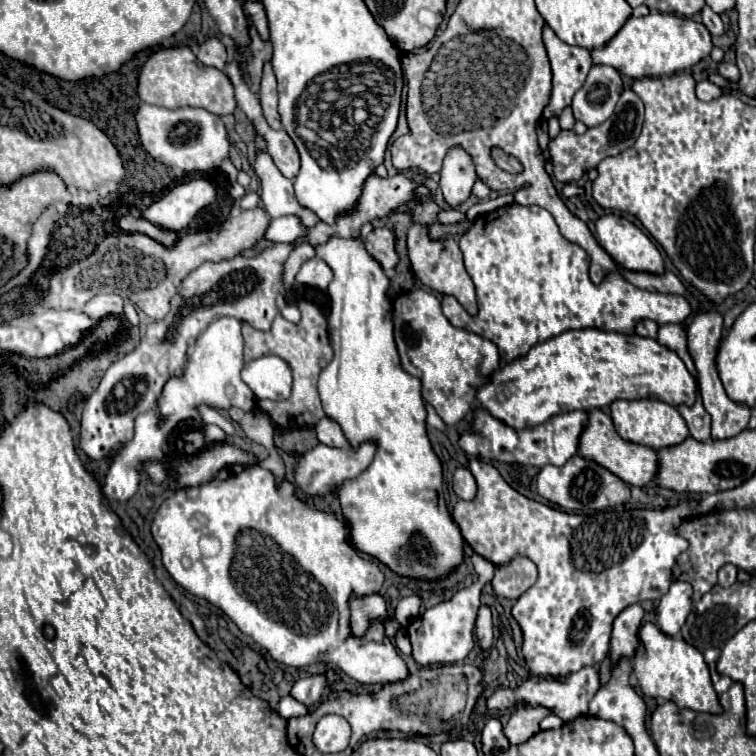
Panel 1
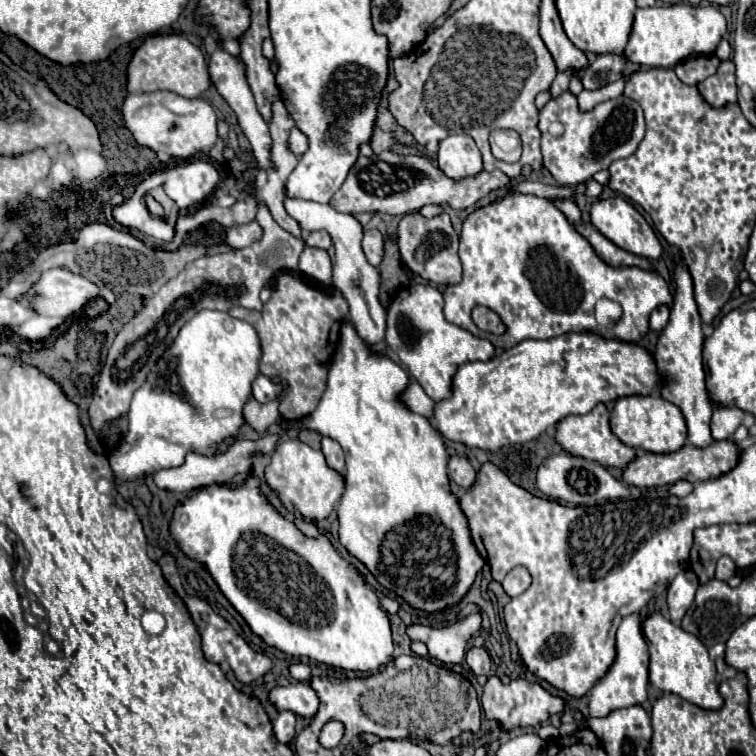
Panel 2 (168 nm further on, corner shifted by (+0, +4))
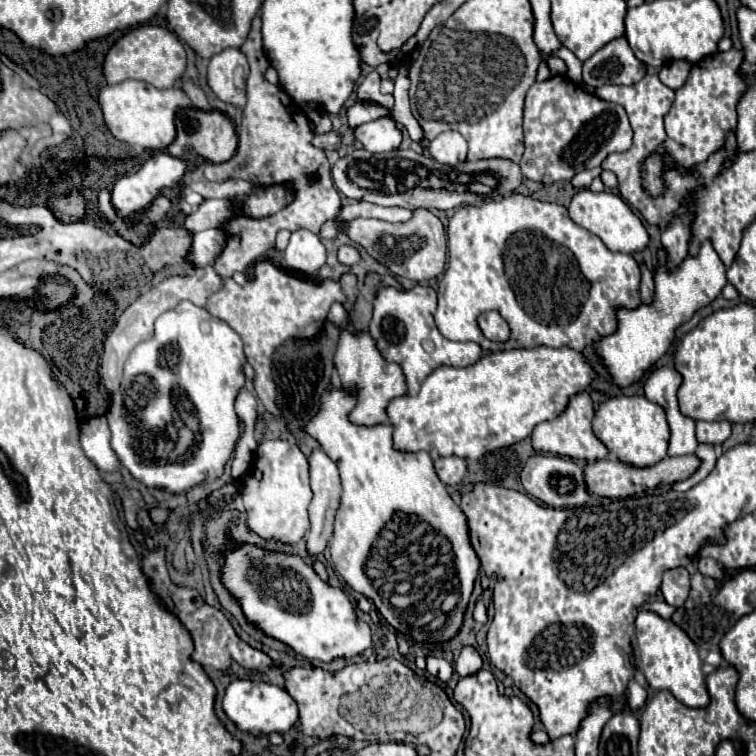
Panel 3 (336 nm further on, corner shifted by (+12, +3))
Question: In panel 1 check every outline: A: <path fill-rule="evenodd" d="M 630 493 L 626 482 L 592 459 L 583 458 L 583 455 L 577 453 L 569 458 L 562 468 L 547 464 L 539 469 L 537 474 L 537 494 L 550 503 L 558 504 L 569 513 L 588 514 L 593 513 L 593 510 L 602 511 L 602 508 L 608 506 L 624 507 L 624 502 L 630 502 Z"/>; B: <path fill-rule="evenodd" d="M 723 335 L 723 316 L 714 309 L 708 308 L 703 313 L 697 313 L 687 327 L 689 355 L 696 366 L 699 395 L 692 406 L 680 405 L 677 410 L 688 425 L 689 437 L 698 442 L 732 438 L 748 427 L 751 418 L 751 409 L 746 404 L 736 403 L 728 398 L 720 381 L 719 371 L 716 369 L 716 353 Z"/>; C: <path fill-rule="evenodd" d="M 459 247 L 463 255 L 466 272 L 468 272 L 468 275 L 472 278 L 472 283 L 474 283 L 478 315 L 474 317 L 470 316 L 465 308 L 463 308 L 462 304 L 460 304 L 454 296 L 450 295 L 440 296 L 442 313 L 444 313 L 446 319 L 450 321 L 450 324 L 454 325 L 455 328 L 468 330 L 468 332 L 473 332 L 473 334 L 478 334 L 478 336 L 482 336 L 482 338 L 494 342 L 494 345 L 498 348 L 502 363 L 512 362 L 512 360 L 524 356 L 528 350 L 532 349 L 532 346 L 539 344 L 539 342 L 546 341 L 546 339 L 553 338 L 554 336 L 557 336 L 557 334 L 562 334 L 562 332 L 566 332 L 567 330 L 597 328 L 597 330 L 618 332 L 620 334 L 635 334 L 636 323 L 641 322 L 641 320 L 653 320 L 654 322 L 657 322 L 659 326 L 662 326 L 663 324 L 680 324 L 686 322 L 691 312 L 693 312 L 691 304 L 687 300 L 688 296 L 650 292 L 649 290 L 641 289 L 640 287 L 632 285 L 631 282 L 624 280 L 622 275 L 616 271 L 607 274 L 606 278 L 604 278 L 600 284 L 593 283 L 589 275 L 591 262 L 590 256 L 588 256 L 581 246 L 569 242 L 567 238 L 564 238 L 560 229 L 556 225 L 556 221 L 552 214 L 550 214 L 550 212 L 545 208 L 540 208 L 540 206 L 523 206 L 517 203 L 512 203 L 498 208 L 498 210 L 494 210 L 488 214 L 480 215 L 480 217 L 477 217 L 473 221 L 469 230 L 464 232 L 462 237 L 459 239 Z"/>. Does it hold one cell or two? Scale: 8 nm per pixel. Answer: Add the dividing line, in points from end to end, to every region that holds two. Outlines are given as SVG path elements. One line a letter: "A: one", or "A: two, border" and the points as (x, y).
A: one
B: two, border (699, 395), (700, 401), (710, 418), (709, 436), (711, 439)
C: one

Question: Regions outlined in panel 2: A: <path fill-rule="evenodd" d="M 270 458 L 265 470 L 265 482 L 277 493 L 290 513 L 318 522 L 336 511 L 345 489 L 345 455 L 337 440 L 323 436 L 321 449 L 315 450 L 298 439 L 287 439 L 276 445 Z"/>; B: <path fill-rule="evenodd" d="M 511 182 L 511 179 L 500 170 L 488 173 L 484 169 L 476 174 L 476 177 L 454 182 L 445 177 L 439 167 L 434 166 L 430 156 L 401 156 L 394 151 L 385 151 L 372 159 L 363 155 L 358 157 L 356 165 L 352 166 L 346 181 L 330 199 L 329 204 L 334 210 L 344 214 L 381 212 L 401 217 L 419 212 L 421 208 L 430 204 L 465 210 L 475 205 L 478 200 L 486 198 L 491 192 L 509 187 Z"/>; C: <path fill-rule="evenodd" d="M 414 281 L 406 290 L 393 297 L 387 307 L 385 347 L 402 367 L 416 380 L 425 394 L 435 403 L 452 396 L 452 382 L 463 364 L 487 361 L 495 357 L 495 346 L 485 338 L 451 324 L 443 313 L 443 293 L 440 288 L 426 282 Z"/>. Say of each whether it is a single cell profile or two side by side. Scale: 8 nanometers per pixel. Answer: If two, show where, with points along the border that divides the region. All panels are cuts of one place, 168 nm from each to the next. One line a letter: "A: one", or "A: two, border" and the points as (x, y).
A: two, border (321, 448), (325, 460), (343, 474)
B: one
C: one

